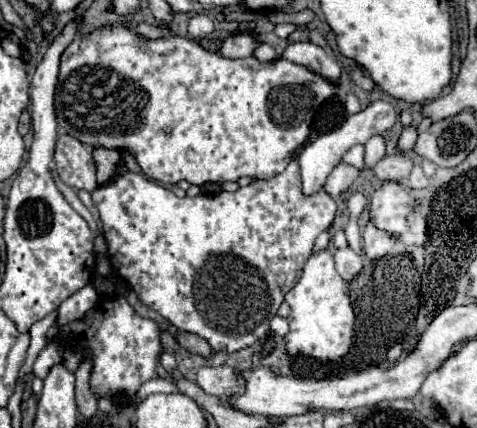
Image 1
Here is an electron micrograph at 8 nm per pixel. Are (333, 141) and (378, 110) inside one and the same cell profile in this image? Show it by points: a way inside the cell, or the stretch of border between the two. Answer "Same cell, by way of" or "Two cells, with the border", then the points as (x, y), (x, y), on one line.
Same cell, by way of (370, 117)

